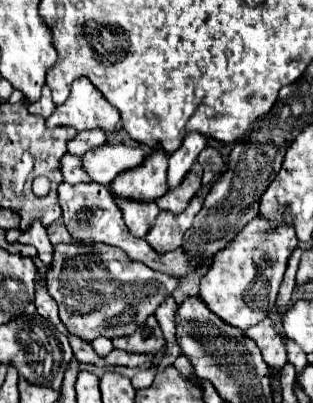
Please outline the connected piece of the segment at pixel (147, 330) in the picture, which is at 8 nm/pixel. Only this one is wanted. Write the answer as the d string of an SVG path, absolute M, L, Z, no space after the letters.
M150 315L146 323L140 329L136 329L136 333L116 337L112 339L112 343L116 349L124 349L130 353L156 353L164 347L164 337L156 317Z

